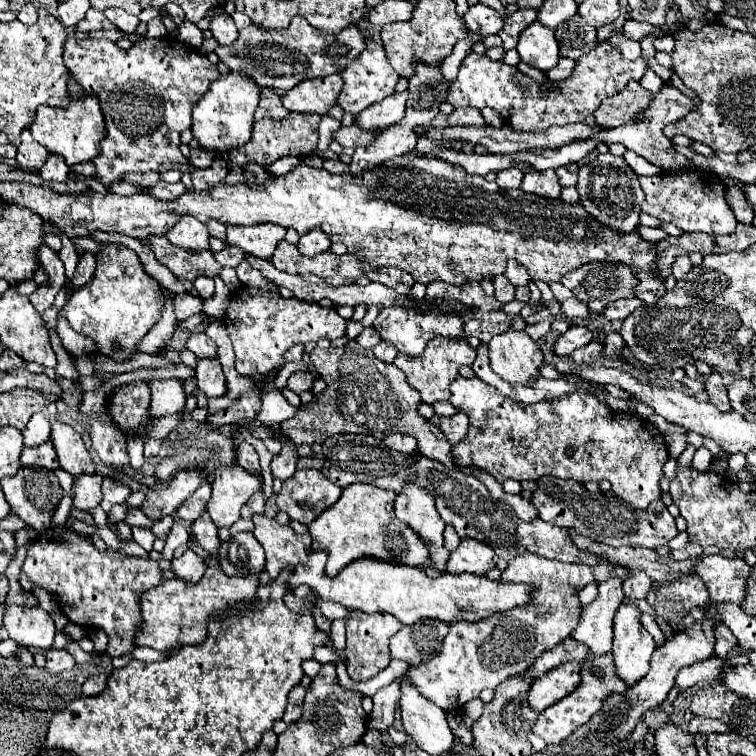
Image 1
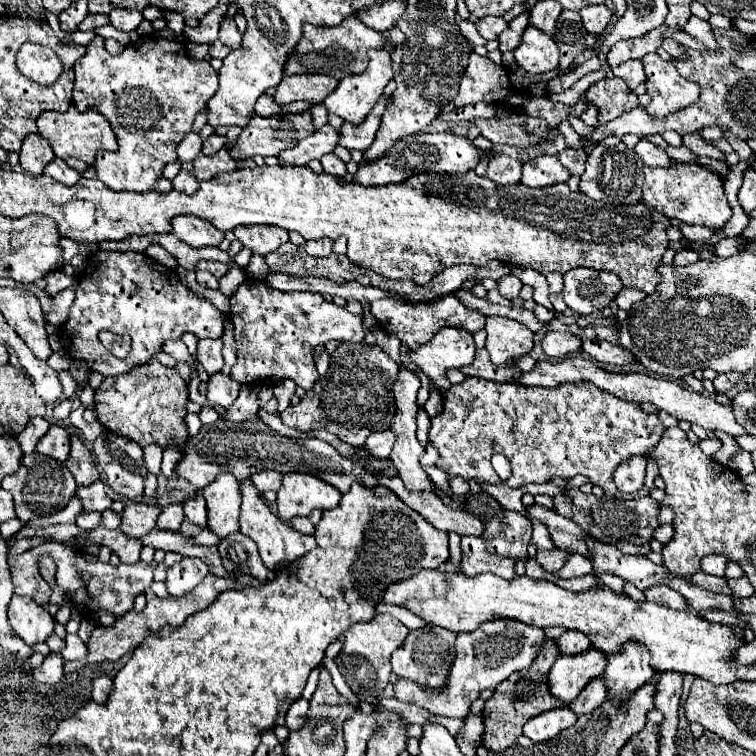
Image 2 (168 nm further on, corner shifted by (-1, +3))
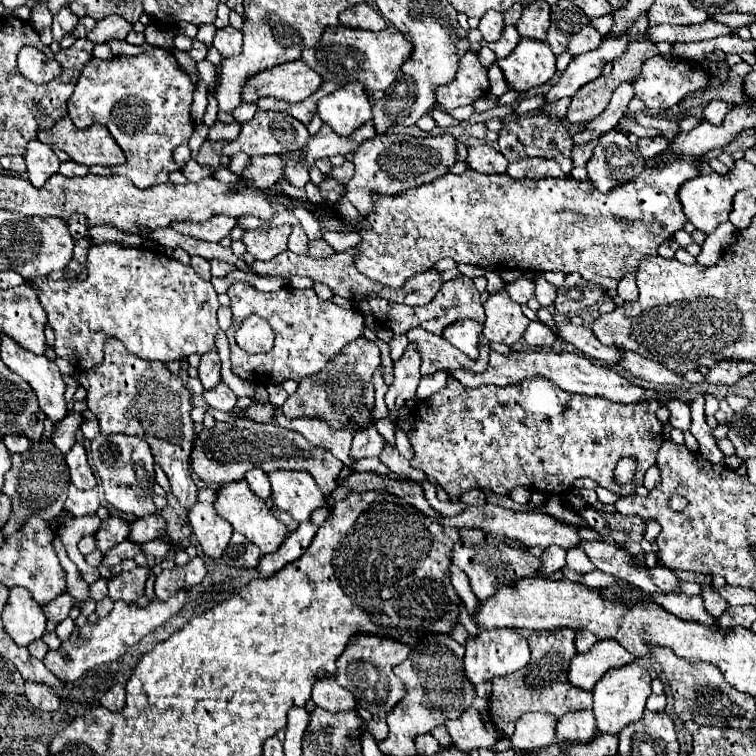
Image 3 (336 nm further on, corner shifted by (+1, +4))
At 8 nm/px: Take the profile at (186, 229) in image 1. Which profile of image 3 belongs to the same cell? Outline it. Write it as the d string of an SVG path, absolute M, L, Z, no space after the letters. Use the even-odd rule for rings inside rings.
M215 214L215 216L211 216L209 220L203 220L203 222L173 222L171 228L181 232L181 234L199 238L199 240L219 242L221 238L229 236L229 232L233 230L235 224L237 224L235 218L229 218L229 216L223 216L223 214Z

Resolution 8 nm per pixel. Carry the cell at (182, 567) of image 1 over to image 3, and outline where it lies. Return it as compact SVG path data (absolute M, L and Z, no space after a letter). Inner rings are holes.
M201 556L191 558L185 566L175 566L173 570L163 570L155 580L155 598L167 600L183 588L191 588L205 578L205 562Z

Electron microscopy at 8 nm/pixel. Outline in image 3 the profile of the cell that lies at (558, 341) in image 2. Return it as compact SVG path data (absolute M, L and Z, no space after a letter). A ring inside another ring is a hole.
M529 322L525 334L523 334L523 340L529 344L529 346L539 346L539 348L547 348L555 342L555 334L545 328L545 324L541 322Z

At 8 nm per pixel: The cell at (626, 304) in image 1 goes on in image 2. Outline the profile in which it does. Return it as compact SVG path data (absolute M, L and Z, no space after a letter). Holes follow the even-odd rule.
M621 289L621 291L619 291L619 295L615 297L615 303L617 303L617 307L619 307L619 309L629 311L629 309L633 307L633 303L641 301L643 297L645 297L645 293L643 293L643 291L637 291L637 289Z

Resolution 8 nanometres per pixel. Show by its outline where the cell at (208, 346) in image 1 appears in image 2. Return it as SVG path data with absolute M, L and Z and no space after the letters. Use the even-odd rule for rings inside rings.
M203 339L197 343L197 361L205 367L205 371L209 375L217 373L225 367L221 351L223 351L221 339Z

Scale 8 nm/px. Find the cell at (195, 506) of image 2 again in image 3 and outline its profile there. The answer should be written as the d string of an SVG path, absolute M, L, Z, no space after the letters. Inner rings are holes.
M109 338L104 345L104 358L99 366L93 370L79 374L79 384L87 390L87 406L97 416L101 434L129 434L145 438L149 444L155 464L167 474L171 492L179 500L181 506L191 508L197 502L197 484L193 480L191 472L191 450L193 450L193 420L191 420L191 408L193 408L193 396L183 386L181 378L177 374L171 374L165 364L161 362L147 362L129 353L121 341L117 338Z

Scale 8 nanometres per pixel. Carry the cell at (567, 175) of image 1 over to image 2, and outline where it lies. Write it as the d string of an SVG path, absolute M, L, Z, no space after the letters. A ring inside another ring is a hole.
M565 149L557 155L557 159L563 163L563 167L567 167L571 171L571 175L583 175L587 153L579 151L579 149Z

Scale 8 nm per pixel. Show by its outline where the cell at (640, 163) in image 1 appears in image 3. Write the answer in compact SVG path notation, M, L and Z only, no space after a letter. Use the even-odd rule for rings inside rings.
M663 134L653 136L653 138L639 138L637 146L639 146L643 158L657 158L661 152L667 150L667 146L669 146L669 138L665 138Z

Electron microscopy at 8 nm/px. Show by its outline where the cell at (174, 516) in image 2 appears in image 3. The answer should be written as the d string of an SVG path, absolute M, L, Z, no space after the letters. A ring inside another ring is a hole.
M161 514L147 516L147 518L137 518L137 520L131 522L129 542L145 544L145 542L149 542L149 540L159 538L161 530L165 530L165 520L163 520Z

